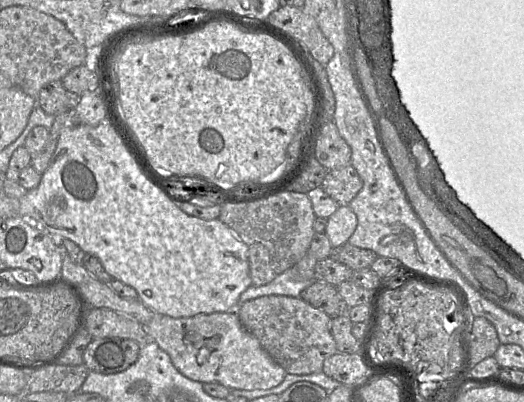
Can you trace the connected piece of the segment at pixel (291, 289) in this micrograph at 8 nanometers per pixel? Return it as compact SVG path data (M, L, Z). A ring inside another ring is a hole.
M296 265L278 275L272 282L261 286L250 286L245 290L238 301L238 305L261 296L283 295L300 297L303 290L312 284L313 281L306 281L296 269Z

